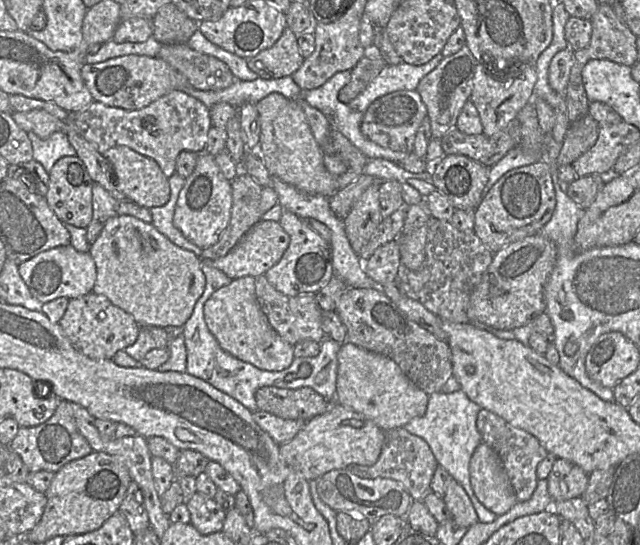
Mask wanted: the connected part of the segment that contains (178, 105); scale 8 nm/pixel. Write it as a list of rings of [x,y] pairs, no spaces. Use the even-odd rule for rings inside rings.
[[[171,91],[138,110],[128,111],[93,101],[82,110],[70,114],[72,115],[72,123],[76,125],[80,134],[101,154],[115,146],[129,147],[156,161],[168,178],[176,173],[176,158],[180,152],[191,151],[198,154],[205,152],[208,132],[212,127],[210,109],[200,100],[180,91]]]

